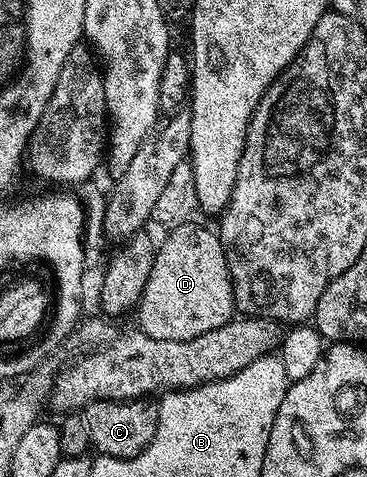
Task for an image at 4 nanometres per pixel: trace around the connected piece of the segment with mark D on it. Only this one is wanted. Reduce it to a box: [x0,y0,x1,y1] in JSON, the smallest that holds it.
[135,220,234,339]

